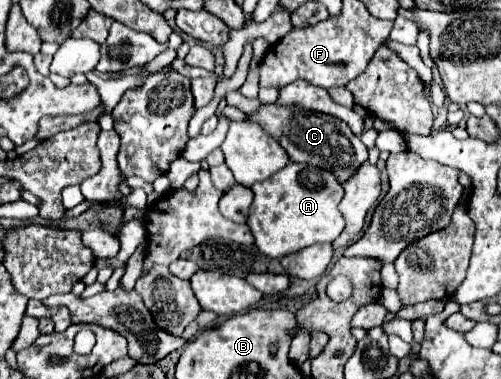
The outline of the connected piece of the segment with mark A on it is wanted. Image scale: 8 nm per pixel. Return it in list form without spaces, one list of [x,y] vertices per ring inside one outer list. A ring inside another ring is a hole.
[[[290,162],[270,176],[270,180],[254,184],[252,192],[254,202],[246,224],[254,236],[256,248],[270,258],[282,258],[312,244],[334,242],[344,230],[344,218],[338,210],[344,188],[334,174],[320,170],[318,166]]]

